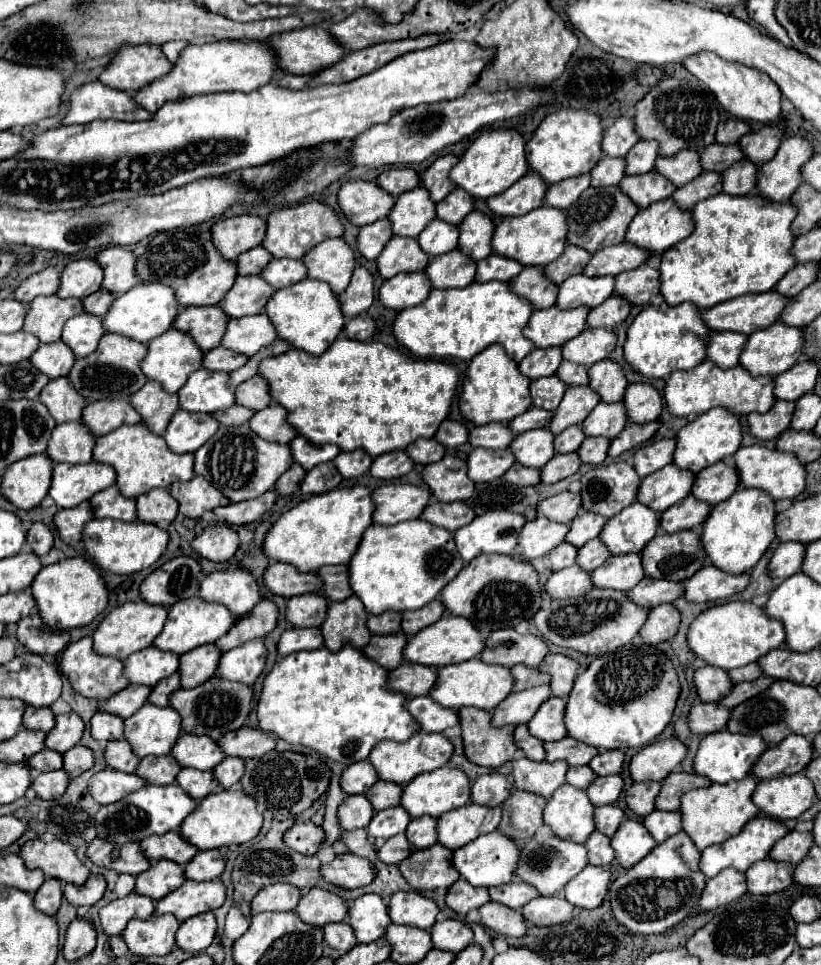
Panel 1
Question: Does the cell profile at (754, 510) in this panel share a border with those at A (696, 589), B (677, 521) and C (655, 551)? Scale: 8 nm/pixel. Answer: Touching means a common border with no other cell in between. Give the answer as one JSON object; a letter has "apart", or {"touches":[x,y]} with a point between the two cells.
{"A":{"touches":[726,571]},"B":{"touches":[707,518]},"C":{"touches":[704,547]}}

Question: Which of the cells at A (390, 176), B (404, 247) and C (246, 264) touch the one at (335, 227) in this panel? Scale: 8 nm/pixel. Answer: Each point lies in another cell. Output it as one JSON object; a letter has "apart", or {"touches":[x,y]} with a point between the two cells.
{"A":"apart","B":"apart","C":{"touches":[268,250]}}

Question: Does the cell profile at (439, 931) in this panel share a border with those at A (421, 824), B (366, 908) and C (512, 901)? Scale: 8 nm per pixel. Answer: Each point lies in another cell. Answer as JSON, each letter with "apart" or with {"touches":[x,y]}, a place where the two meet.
{"A":"apart","B":"apart","C":"apart"}

